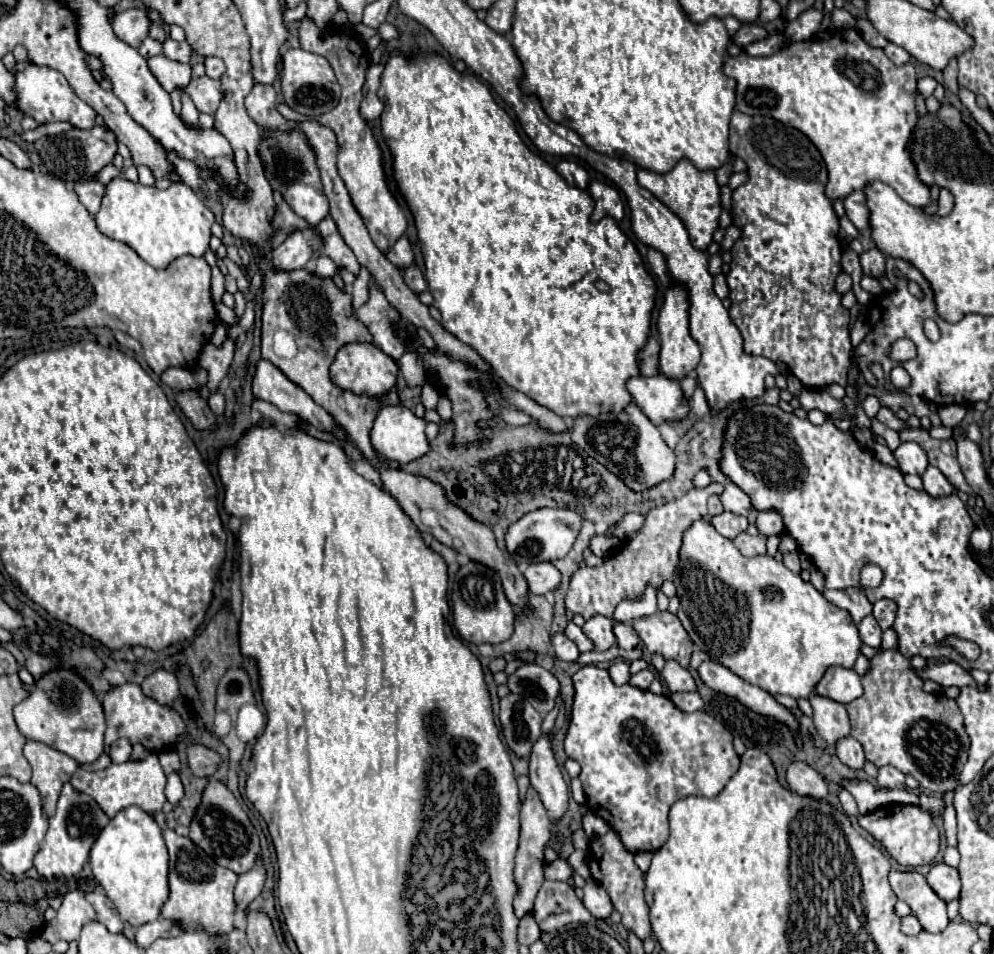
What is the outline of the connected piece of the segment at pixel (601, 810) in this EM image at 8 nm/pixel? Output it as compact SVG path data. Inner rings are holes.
M584 666L574 674L576 698L572 720L564 740L568 758L582 766L580 782L590 810L616 830L632 854L654 852L668 840L668 812L672 804L686 796L716 796L738 772L740 758L732 744L732 734L706 712L686 714L668 696L656 696L630 684L616 686L608 670Z

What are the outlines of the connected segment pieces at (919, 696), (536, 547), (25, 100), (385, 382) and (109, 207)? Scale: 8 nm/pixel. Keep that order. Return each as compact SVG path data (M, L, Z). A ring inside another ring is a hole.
M882 650L872 656L862 684L864 694L846 704L846 710L852 726L850 736L862 744L866 760L878 768L890 764L902 774L910 774L932 794L954 792L960 786L958 776L968 760L970 748L956 700L944 694L926 694L922 690L924 680L898 650Z
M538 508L534 512L524 514L518 522L510 524L506 530L506 550L510 560L518 564L520 570L534 562L552 562L568 554L572 544L576 542L580 528L582 528L582 516L568 508Z
M30 64L28 68L16 72L14 74L14 92L16 92L18 110L26 116L32 116L40 124L68 122L80 130L92 130L94 128L94 120L96 120L94 108L90 108L86 102L78 100L78 96L74 96L74 92L66 84L66 78L54 68Z
M350 342L344 344L334 362L330 364L330 380L348 392L354 392L356 396L372 396L372 398L380 398L384 394L388 394L388 390L396 384L396 376L398 376L398 366L396 362L386 356L382 350L378 350L376 346L368 344L368 342Z
M118 176L106 186L106 190L102 208L94 216L98 230L112 240L128 244L150 266L166 268L178 256L190 254L202 258L208 250L214 214L186 184L176 182L170 188L160 190L156 186L134 184Z

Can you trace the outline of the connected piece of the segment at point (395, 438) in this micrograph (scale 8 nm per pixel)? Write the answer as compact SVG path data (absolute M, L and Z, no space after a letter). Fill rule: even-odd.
M382 406L370 430L372 448L398 464L418 460L430 450L424 428L426 422L406 406Z

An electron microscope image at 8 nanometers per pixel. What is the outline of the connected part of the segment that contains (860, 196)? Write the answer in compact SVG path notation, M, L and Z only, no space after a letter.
M854 190L844 198L844 210L846 216L850 218L850 222L858 228L858 230L866 230L868 228L868 216L870 212L866 212L866 198L862 190Z

